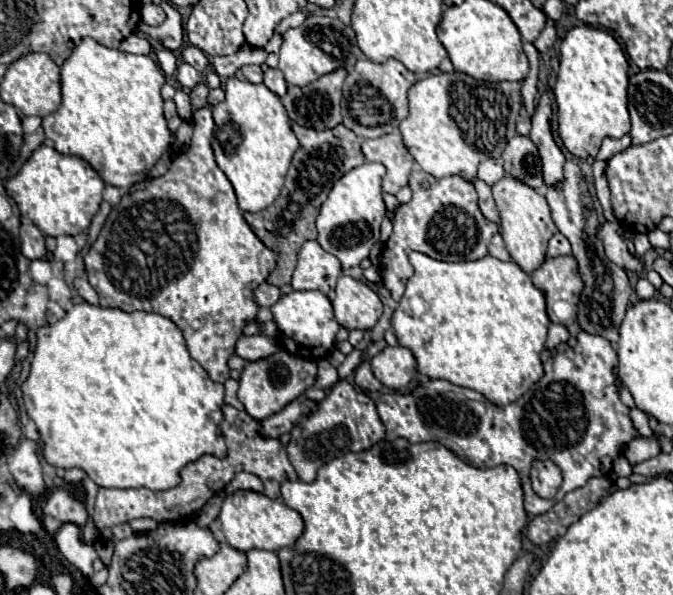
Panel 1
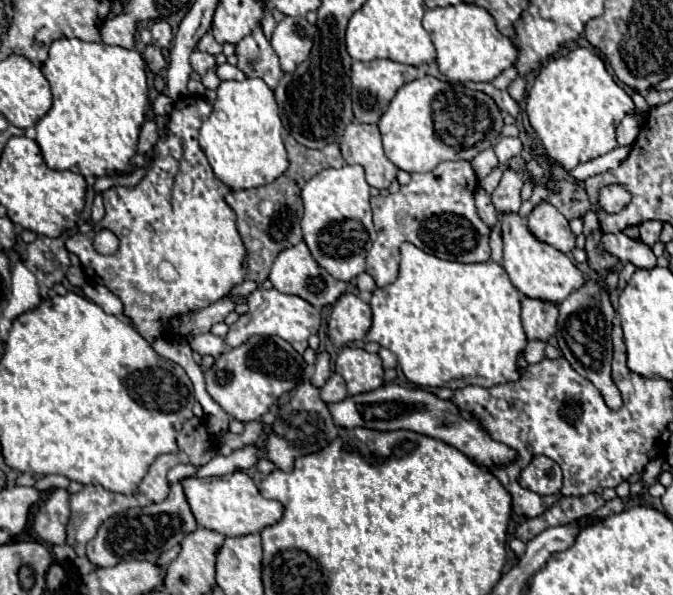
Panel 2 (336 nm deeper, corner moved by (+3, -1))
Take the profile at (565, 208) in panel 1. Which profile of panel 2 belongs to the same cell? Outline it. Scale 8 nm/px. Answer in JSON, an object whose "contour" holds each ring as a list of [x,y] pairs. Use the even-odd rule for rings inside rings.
{"contour":[[[586,282],[580,290],[572,292],[564,302],[558,304],[560,316],[558,316],[558,332],[556,340],[560,346],[562,356],[570,362],[570,366],[584,378],[588,378],[604,396],[608,408],[618,410],[622,406],[622,398],[618,394],[618,388],[612,382],[610,364],[612,364],[612,320],[614,320],[614,308],[610,304],[608,292],[598,286],[596,282]]]}

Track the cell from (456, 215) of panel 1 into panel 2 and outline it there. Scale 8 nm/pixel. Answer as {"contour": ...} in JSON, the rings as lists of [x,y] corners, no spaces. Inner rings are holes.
{"contour":[[[442,162],[432,172],[412,174],[412,182],[400,186],[396,194],[380,194],[370,198],[374,212],[376,242],[366,256],[366,272],[382,288],[396,280],[400,264],[400,244],[412,242],[426,254],[456,260],[456,262],[486,262],[490,260],[488,234],[490,228],[480,220],[474,206],[474,190],[478,178],[470,162]]]}

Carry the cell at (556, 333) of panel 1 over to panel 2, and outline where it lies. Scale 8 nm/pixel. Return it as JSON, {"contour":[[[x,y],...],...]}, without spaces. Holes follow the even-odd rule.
{"contour":[[[538,340],[528,342],[528,344],[526,344],[526,350],[524,350],[526,362],[528,362],[528,364],[540,362],[540,360],[544,358],[544,348],[546,348],[546,342],[538,342]]]}

